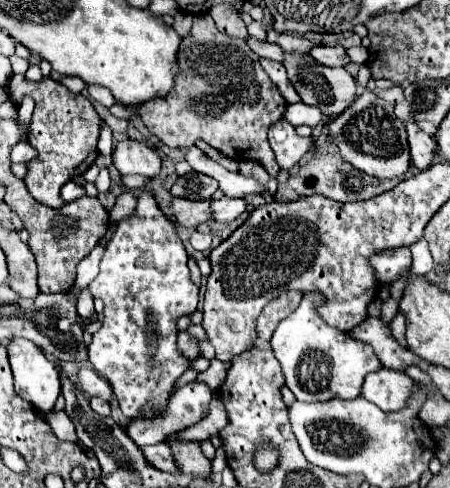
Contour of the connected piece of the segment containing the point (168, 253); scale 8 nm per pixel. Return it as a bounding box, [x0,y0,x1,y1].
[86,193,200,419]

